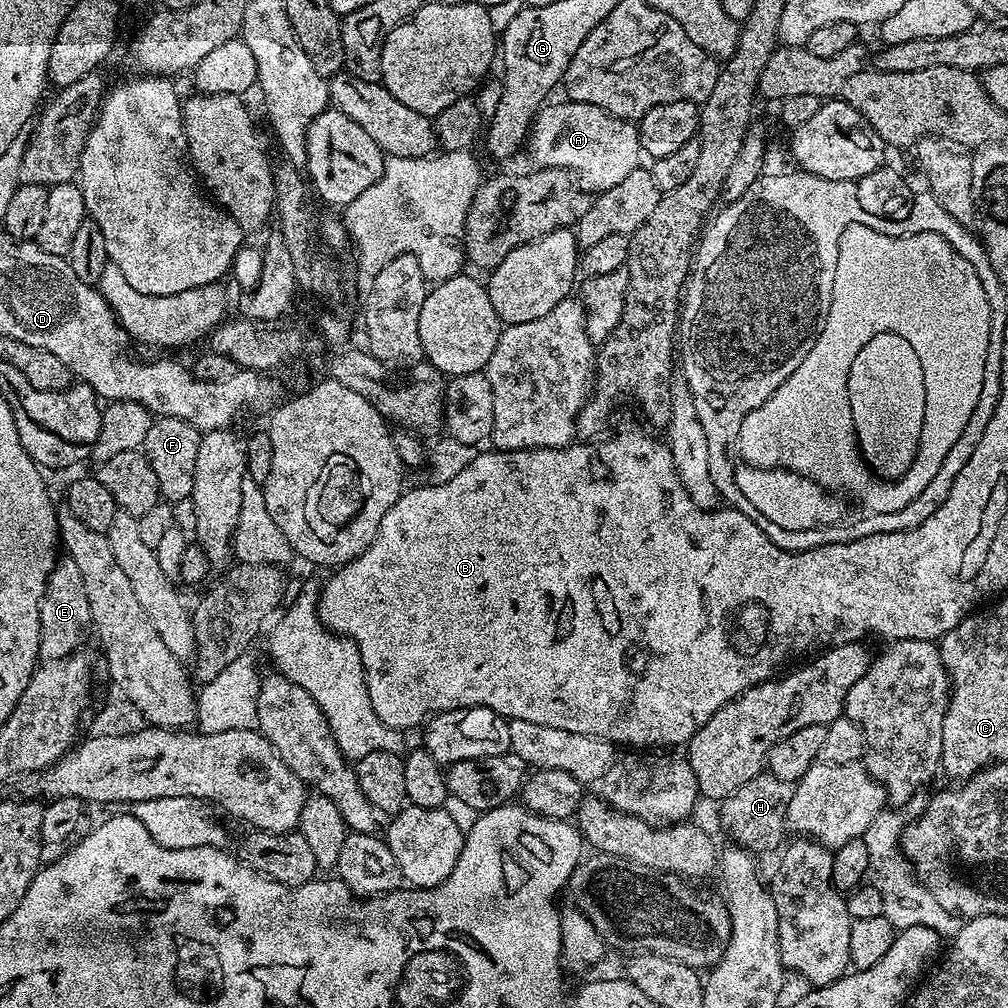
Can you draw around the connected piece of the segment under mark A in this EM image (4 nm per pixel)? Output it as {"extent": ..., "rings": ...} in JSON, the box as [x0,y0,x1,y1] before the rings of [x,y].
{"extent":[526,100,642,194],"rings":[[[577,100],[552,104],[548,102],[536,113],[526,141],[526,152],[532,155],[533,165],[541,168],[564,168],[571,172],[576,183],[586,192],[599,194],[618,186],[630,170],[641,167],[642,149],[640,147],[640,129],[633,121],[611,116],[598,106],[583,104]]]}

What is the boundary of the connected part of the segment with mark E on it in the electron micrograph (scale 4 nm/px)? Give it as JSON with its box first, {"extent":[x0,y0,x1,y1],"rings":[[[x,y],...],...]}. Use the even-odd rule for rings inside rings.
{"extent":[40,558,91,662],"rings":[[[67,558],[57,559],[40,603],[40,660],[51,662],[77,655],[84,635],[87,632],[89,635],[91,628],[90,601],[86,598],[86,586],[82,583],[78,565]]]}

